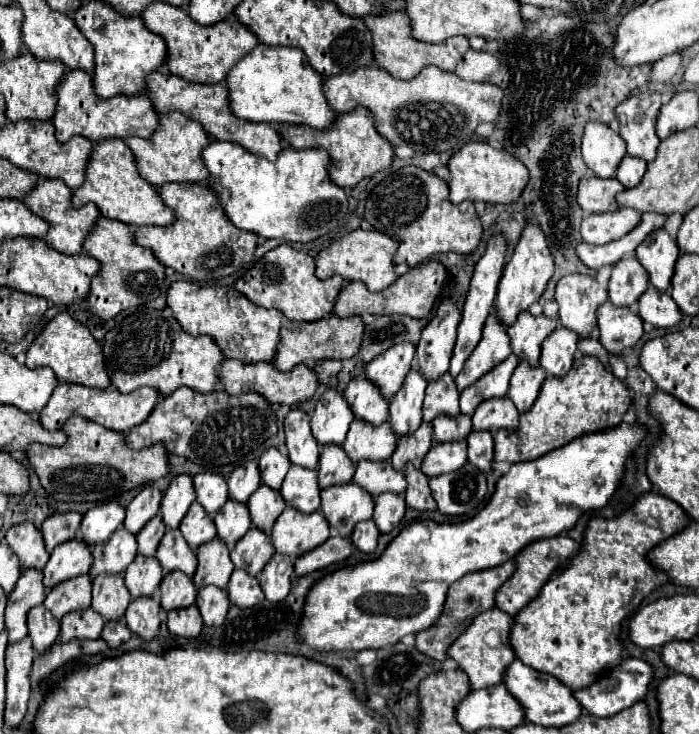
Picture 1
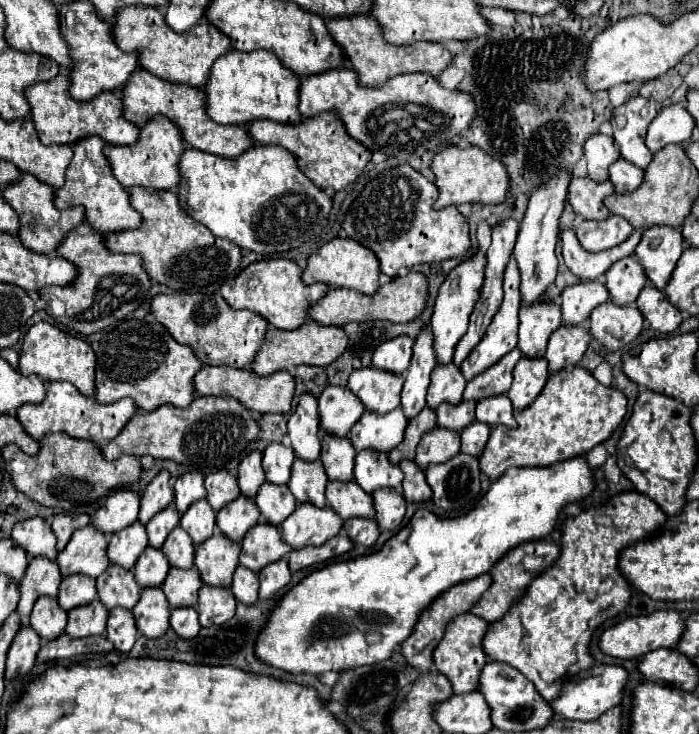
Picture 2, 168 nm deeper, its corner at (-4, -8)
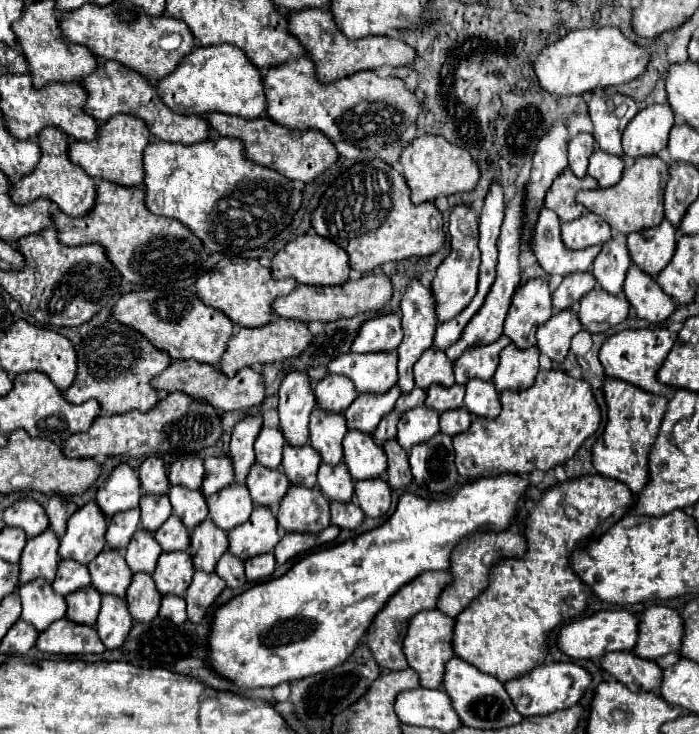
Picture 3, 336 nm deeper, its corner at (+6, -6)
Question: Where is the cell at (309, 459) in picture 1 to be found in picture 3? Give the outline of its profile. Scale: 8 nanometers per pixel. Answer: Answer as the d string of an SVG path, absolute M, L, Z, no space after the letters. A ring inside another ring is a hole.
M298 370L290 372L280 386L280 430L288 444L306 446L308 444L308 420L314 410L316 400L306 374Z

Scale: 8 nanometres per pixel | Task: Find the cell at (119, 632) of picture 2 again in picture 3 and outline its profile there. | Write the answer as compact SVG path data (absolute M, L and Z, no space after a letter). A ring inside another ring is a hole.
M102 598L96 630L106 648L120 648L132 628L132 618L122 598Z

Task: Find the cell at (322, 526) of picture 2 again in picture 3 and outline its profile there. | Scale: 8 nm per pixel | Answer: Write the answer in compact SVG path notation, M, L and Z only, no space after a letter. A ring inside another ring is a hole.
M290 486L288 498L278 508L278 528L282 532L322 532L330 526L330 500L320 490Z

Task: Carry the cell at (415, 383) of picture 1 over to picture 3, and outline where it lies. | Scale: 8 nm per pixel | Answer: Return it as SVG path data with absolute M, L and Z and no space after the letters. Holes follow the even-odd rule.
M414 280L406 294L402 296L402 330L404 330L404 340L398 348L398 388L402 394L408 394L414 388L414 378L412 378L412 366L418 362L418 358L434 344L434 334L436 334L436 312L434 312L434 302L432 302L432 292L426 288L420 280Z

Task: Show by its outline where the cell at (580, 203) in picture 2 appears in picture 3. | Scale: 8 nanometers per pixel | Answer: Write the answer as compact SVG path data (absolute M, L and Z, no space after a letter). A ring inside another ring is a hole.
M568 168L564 170L564 174L560 174L560 178L556 178L552 190L548 190L544 206L554 210L560 222L572 222L574 218L580 218L586 210L584 206L576 206L576 194L580 190L592 190L592 188L598 188L598 182L592 176L578 178Z

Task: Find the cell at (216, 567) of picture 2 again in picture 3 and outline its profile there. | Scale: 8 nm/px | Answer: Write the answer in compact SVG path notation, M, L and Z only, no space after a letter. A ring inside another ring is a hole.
M206 518L204 524L196 526L196 530L190 532L190 556L194 562L194 568L200 572L214 572L220 556L228 548L226 532L220 530L210 518Z

